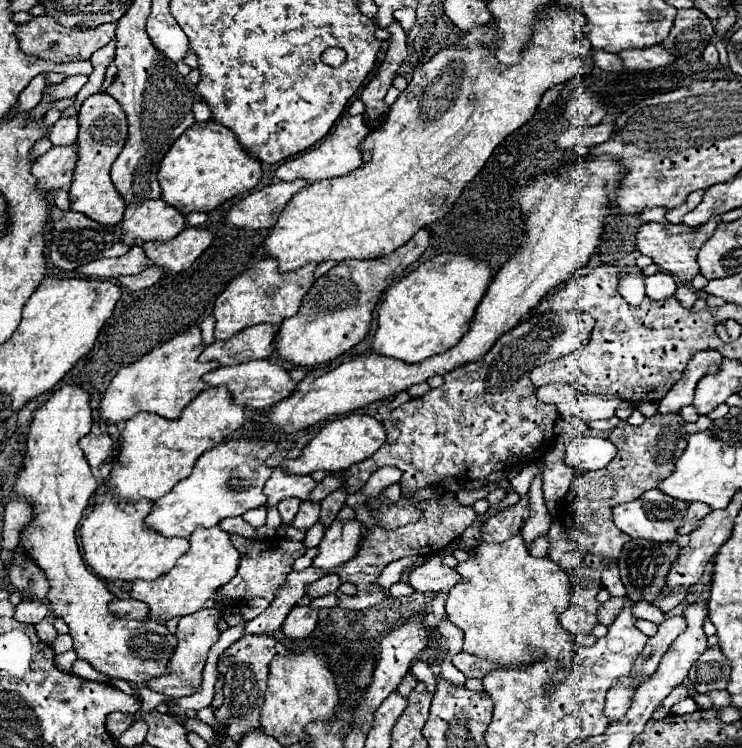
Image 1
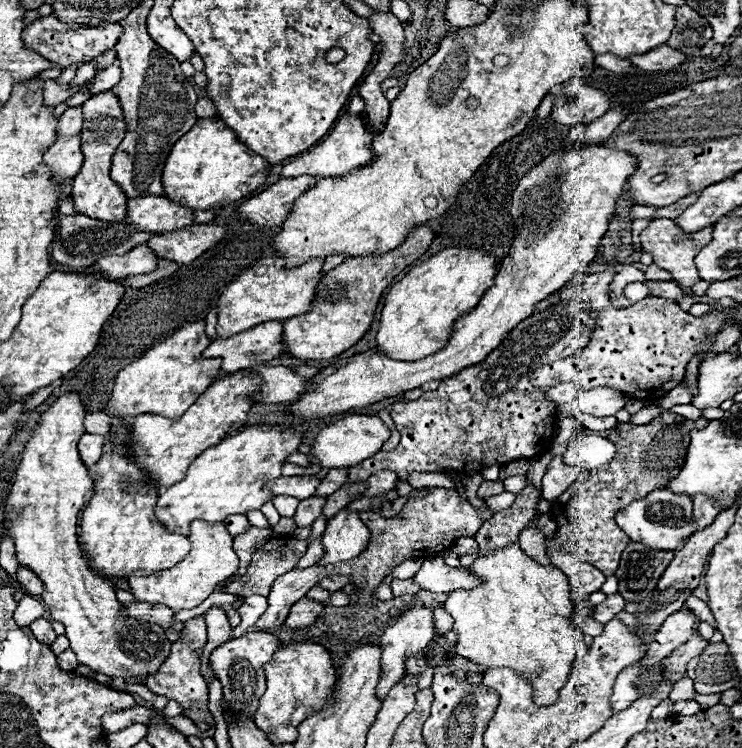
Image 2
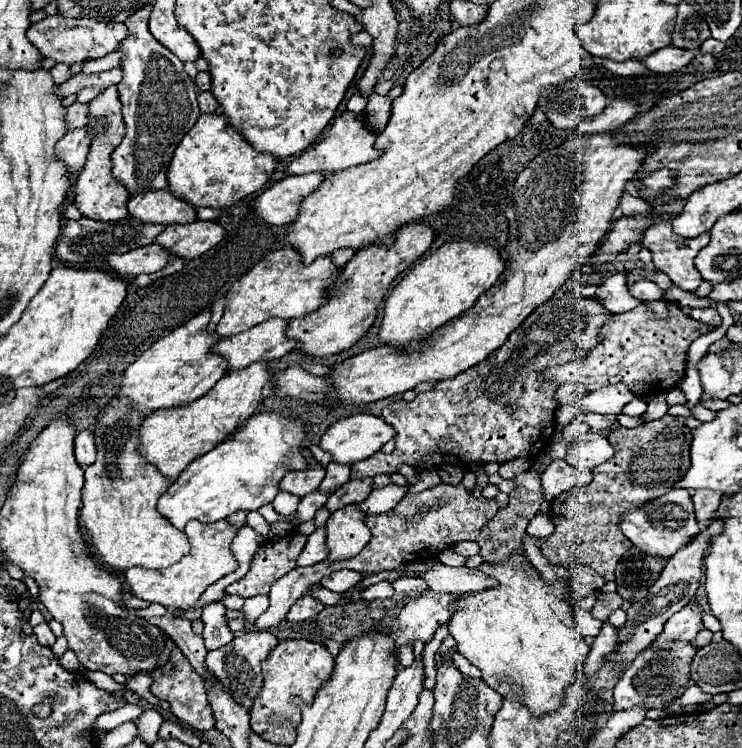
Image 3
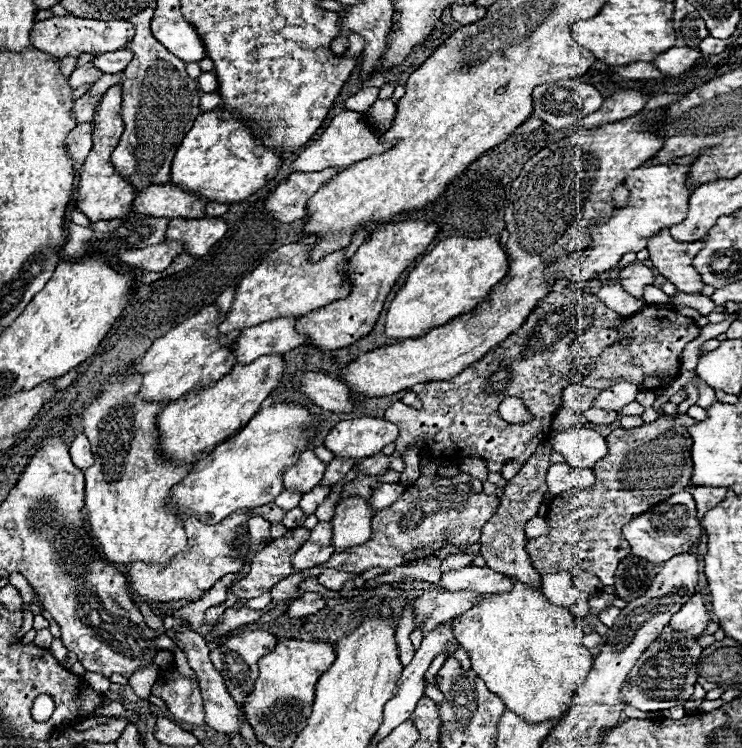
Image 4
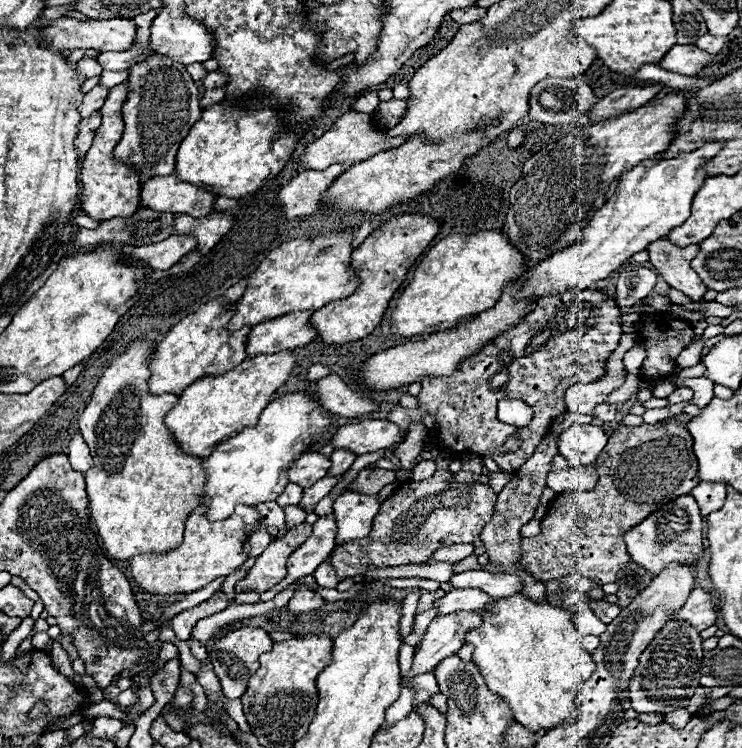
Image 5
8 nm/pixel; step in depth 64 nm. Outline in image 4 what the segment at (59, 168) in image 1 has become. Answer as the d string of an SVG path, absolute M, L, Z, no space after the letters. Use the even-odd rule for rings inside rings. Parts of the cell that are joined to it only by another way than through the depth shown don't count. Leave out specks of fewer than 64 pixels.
M94 122L78 124L78 126L70 132L70 136L68 136L68 140L66 140L68 152L70 152L70 156L74 158L76 168L82 166L84 158L88 156L90 148L92 148L92 128L94 128Z

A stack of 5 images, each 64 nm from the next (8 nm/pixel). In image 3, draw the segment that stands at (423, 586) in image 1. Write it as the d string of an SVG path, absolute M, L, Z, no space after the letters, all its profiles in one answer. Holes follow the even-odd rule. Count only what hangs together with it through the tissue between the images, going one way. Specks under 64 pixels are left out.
M436 564L430 572L424 574L424 580L434 592L458 592L458 594L482 592L498 586L496 578L484 574L478 568L468 568L468 566L452 568L444 564Z

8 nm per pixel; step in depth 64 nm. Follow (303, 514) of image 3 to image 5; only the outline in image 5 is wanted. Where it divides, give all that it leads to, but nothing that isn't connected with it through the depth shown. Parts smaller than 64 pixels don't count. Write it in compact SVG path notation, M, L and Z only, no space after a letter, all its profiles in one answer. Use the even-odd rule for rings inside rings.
M326 476L318 482L314 482L310 488L304 488L304 498L300 500L300 504L308 510L312 510L324 496L328 496L328 492L343 479L343 476Z

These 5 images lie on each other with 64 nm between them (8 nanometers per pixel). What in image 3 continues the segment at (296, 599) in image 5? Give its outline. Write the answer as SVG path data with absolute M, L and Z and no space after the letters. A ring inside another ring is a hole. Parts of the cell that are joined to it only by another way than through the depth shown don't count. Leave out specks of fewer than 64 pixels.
M304 594L302 598L296 600L296 604L288 612L290 622L304 622L308 618L314 618L318 612L324 610L324 604L318 598L312 598L312 594Z

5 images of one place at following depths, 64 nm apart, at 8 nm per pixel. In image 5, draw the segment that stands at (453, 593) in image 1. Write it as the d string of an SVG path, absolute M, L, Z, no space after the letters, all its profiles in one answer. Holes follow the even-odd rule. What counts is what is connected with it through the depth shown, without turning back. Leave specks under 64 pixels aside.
M522 594L498 600L492 608L488 608L488 614L484 614L484 624L466 634L466 644L474 646L472 660L482 670L488 688L500 694L510 704L516 722L526 726L530 732L552 730L556 726L572 724L576 720L580 708L578 688L582 688L582 684L594 672L592 656L582 648L580 640L582 634L572 622L570 612L554 608L548 602L536 604L522 598Z

